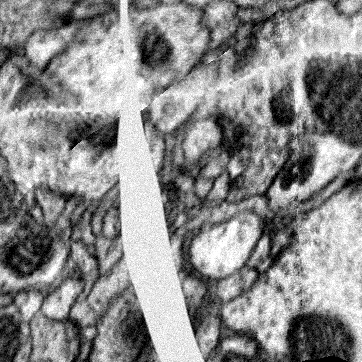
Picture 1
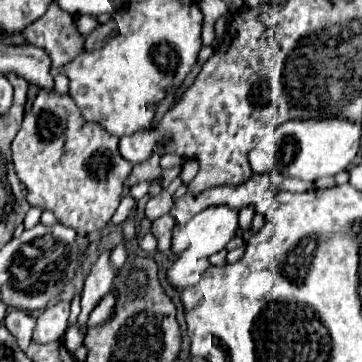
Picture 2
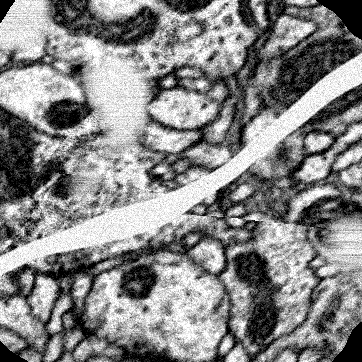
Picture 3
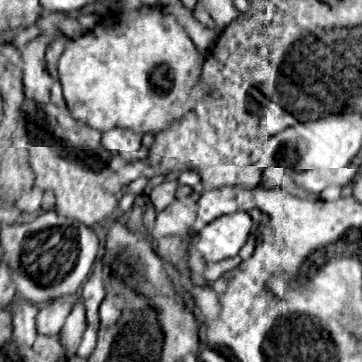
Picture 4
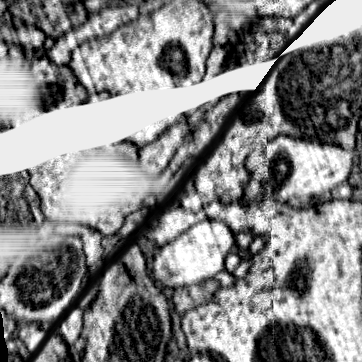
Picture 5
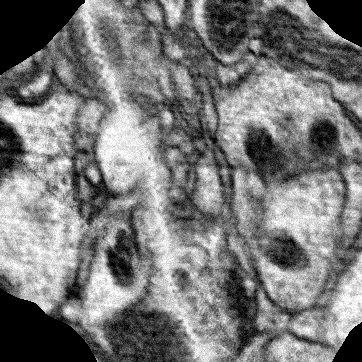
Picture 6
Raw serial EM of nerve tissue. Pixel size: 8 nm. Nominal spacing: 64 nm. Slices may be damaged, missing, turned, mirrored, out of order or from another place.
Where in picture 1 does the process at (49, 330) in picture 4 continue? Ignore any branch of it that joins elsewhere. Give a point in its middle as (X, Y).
(59, 307)

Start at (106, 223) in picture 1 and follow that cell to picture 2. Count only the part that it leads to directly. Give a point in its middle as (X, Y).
(99, 283)

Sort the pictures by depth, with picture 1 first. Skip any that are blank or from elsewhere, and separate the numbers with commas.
1, 6, 5, 2, 3, 4

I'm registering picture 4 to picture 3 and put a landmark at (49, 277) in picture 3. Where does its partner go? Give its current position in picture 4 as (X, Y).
(229, 20)

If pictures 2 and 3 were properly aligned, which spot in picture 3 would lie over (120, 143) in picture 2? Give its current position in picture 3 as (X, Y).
(214, 270)

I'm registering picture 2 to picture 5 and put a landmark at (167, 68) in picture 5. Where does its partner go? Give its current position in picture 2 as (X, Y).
(157, 57)

